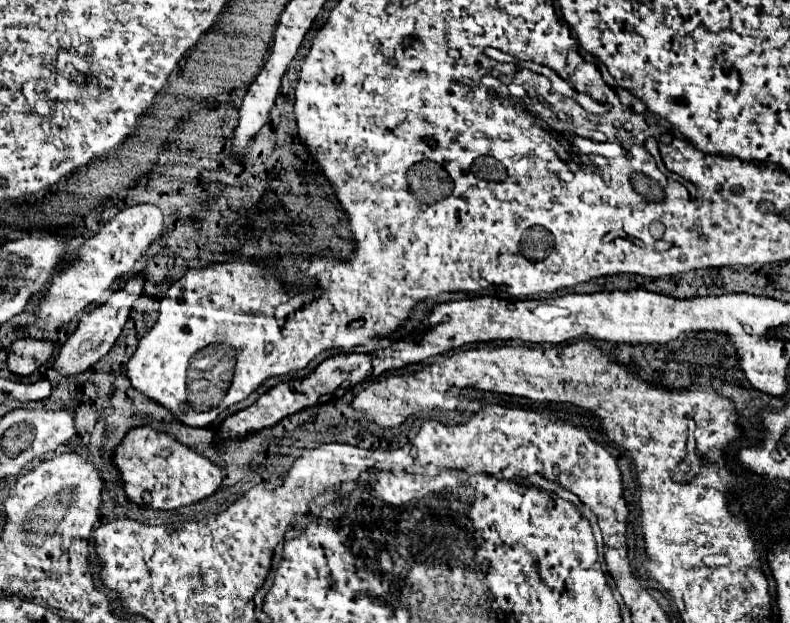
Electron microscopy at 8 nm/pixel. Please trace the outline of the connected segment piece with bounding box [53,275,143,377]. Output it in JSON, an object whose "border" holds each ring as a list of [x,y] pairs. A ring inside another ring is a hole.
{"border":[[[139,275],[139,277],[133,277],[133,279],[125,281],[125,287],[123,287],[123,289],[113,291],[109,303],[105,303],[105,305],[93,309],[91,313],[83,313],[77,331],[75,331],[75,333],[67,339],[67,343],[61,347],[59,355],[55,357],[53,367],[55,367],[63,377],[75,377],[75,375],[79,375],[79,373],[91,369],[101,357],[105,357],[105,355],[111,351],[115,339],[119,337],[119,333],[121,333],[121,329],[123,329],[123,325],[125,325],[125,321],[127,321],[127,315],[129,315],[129,311],[131,311],[131,305],[133,305],[133,301],[141,295],[141,291],[143,291],[143,277]]]}

